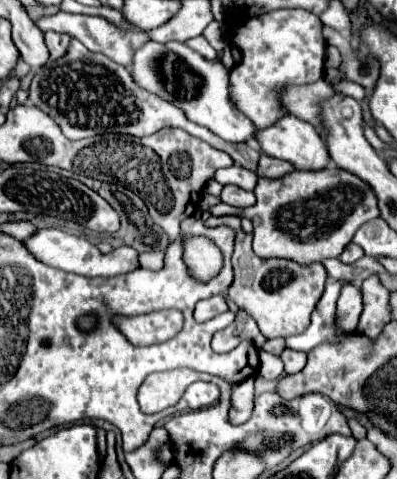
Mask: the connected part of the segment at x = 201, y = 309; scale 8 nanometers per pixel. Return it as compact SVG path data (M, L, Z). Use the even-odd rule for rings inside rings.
M215 295L215 297L209 297L209 299L203 299L197 303L195 307L195 321L197 323L205 323L209 319L213 319L215 315L219 313L225 313L229 307L227 307L227 301L223 295Z

